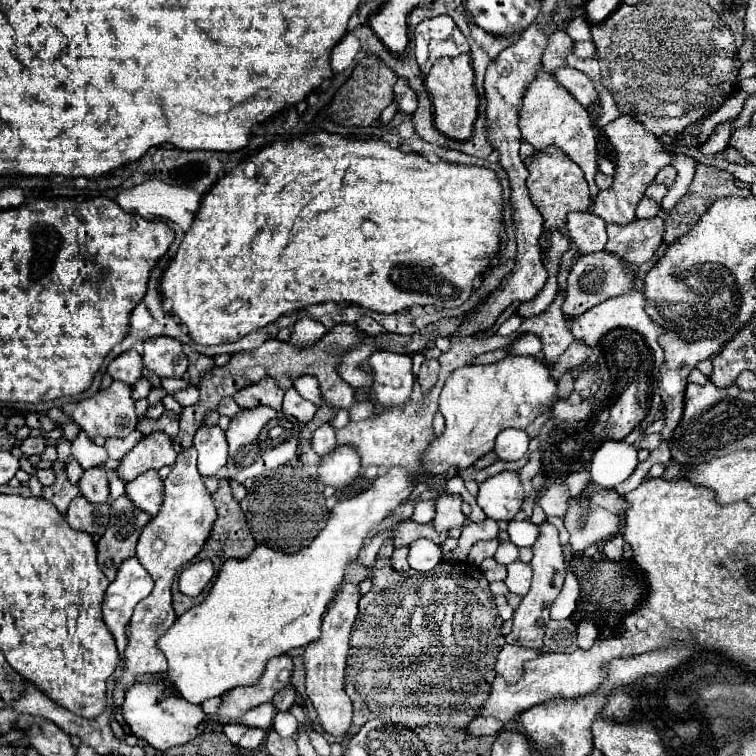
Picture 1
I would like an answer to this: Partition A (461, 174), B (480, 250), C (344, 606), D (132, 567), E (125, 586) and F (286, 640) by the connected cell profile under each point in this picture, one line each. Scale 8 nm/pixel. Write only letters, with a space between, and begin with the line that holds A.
A B
C
D E
F

